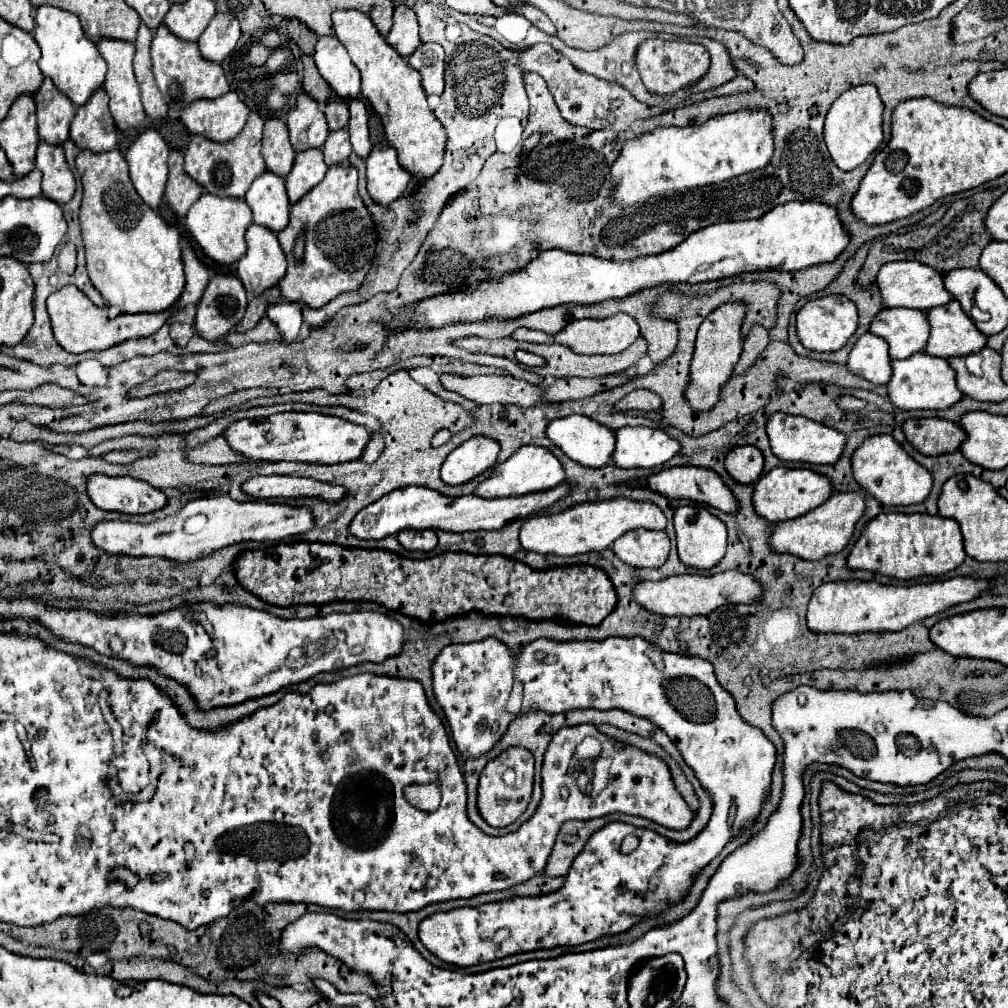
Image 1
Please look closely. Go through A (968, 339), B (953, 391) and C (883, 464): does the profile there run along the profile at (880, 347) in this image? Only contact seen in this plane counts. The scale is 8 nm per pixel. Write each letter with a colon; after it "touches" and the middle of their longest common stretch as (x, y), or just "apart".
A: apart
B: touches (892, 372)
C: apart

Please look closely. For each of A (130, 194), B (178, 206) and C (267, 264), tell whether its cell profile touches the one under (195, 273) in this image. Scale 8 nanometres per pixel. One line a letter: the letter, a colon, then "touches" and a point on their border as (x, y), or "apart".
A: touches (184, 275)
B: apart
C: apart

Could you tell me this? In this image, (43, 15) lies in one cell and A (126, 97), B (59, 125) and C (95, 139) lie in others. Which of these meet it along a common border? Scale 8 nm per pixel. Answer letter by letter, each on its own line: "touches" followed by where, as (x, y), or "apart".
A: touches (104, 60)
B: touches (61, 91)
C: touches (89, 98)

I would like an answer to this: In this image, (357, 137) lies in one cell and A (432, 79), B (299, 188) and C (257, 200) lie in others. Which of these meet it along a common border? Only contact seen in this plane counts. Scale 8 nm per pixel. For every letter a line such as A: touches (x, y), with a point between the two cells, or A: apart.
A: apart
B: apart
C: apart

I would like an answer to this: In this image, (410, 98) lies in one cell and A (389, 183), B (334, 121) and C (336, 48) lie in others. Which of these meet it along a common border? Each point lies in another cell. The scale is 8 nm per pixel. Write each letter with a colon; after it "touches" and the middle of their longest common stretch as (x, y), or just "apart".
A: touches (398, 159)
B: apart
C: touches (351, 60)

